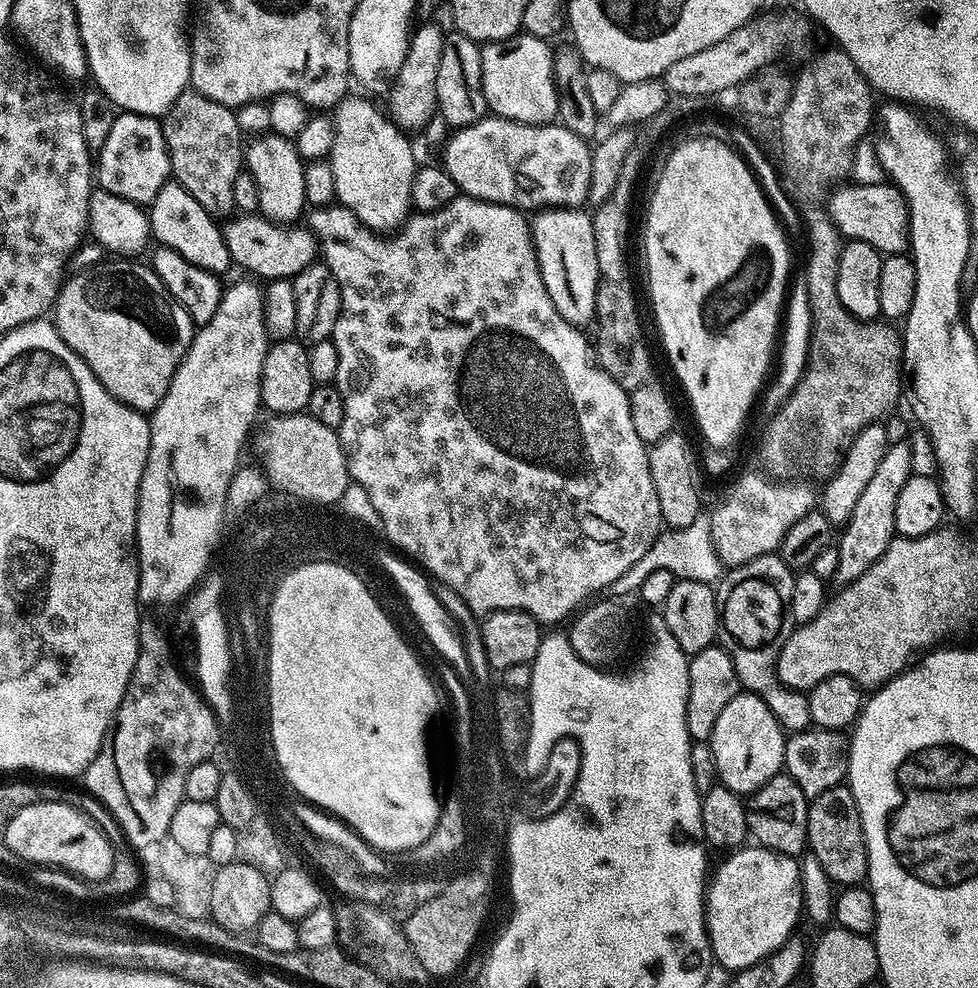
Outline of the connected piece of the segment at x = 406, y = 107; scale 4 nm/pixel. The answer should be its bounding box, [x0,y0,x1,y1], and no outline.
[387,22,446,130]

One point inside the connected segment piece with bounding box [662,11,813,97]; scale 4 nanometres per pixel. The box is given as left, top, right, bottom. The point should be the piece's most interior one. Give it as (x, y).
(752, 48)

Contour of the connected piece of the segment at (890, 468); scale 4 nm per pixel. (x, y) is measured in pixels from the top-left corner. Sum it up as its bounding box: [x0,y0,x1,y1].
[835,442,912,586]

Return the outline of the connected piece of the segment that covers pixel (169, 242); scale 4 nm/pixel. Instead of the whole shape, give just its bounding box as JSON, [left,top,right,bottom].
[147,184,230,274]

